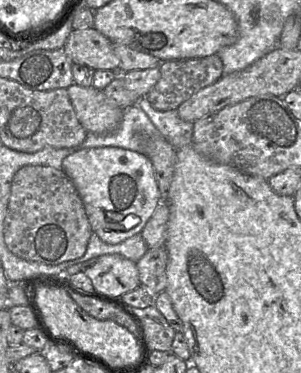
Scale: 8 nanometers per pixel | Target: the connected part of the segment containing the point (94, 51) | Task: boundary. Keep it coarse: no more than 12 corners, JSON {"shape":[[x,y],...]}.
{"shape":[[95,28],[74,29],[63,50],[72,63],[118,71],[113,43]]}

